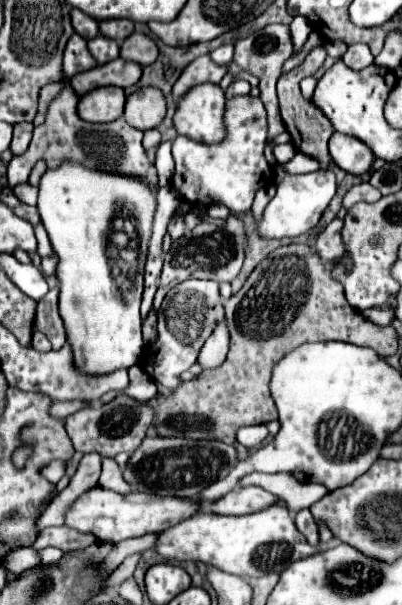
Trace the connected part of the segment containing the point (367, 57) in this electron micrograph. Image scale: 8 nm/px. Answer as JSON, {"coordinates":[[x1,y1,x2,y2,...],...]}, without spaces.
{"coordinates":[[352,44,348,46,346,54,342,56,344,64,352,70,362,70,374,62,374,56,370,54,370,48,366,44]]}

